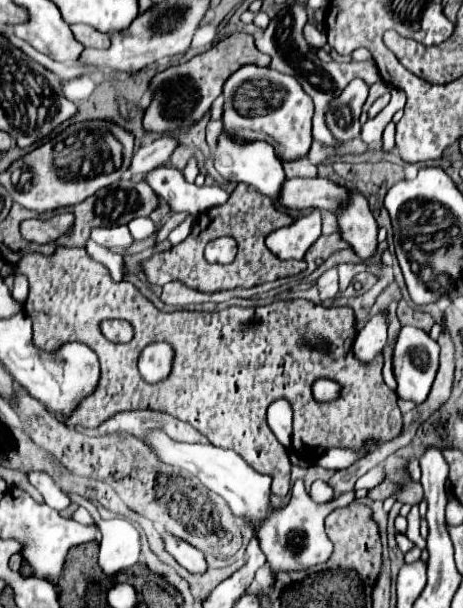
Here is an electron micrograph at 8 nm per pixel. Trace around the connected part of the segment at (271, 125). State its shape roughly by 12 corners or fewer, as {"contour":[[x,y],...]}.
{"contour":[[244,65],[224,83],[224,131],[312,145],[312,99],[290,75]]}

